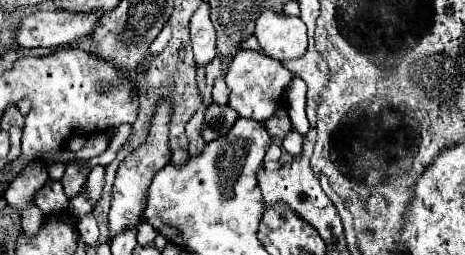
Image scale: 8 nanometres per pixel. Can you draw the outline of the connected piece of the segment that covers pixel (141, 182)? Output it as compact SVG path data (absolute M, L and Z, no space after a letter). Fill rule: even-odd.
M161 101L157 107L157 113L153 117L151 123L151 131L147 141L135 149L131 155L127 155L119 169L117 169L117 177L113 183L113 191L111 191L111 209L109 209L109 239L113 239L119 233L125 233L129 229L133 229L139 221L141 221L141 211L145 209L145 193L149 189L149 183L153 181L153 175L165 165L169 163L171 151L167 145L167 127L169 127L169 111L171 111L171 103L169 101Z

